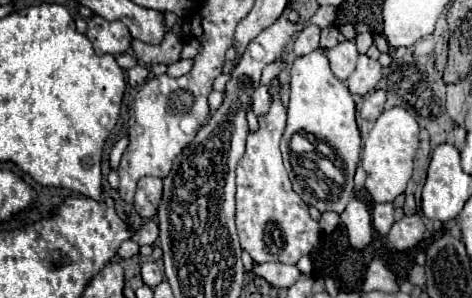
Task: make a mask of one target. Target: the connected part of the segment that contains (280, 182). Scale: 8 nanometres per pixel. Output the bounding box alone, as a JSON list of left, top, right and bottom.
[237,78,319,264]

